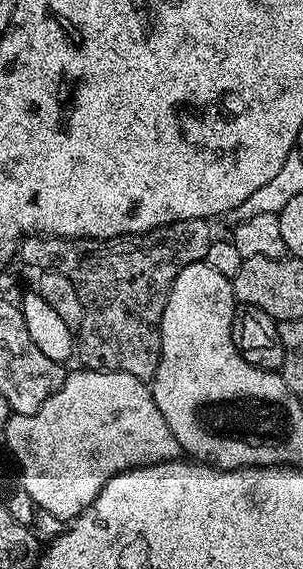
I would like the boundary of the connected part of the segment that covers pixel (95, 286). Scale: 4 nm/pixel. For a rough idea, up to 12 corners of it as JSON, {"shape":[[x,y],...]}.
{"shape":[[207,219],[121,238],[27,236],[76,284],[85,369],[153,379],[170,286]]}

